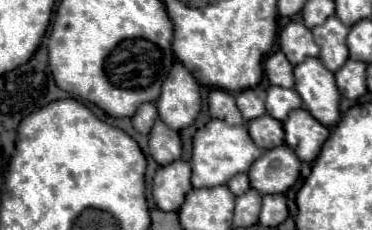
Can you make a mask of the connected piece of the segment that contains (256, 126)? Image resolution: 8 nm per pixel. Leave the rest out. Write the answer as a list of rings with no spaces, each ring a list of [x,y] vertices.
[[[262,115],[262,117],[256,117],[254,121],[250,121],[248,131],[250,131],[250,137],[254,139],[254,143],[262,149],[274,149],[284,143],[282,123],[270,115]]]

